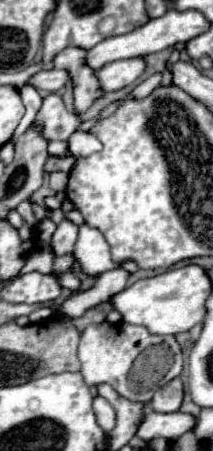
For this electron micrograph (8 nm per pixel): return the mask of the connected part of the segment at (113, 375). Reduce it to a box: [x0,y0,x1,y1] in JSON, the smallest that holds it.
[78,321,184,401]

